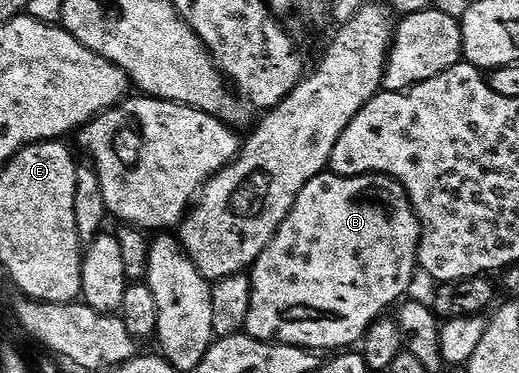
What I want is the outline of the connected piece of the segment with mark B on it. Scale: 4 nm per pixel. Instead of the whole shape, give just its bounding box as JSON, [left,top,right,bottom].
[245,172,422,352]

